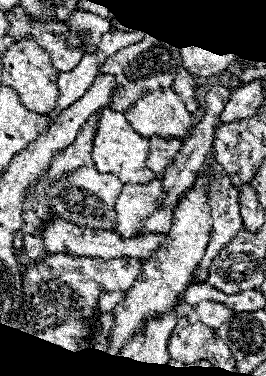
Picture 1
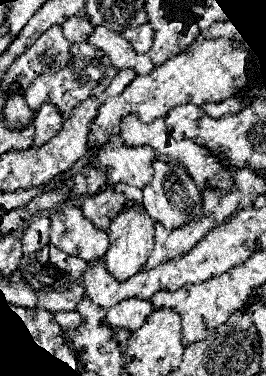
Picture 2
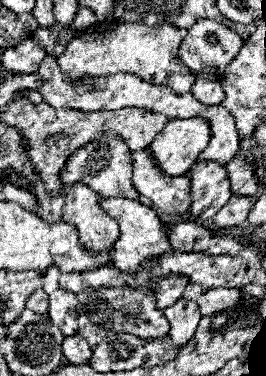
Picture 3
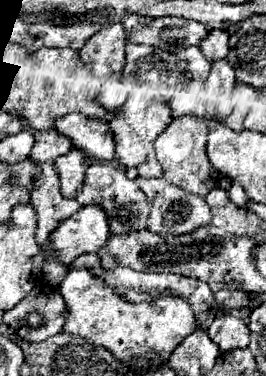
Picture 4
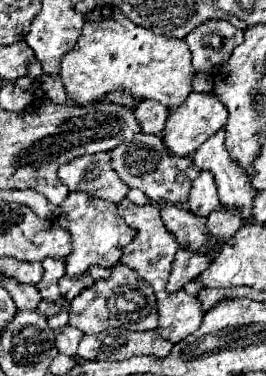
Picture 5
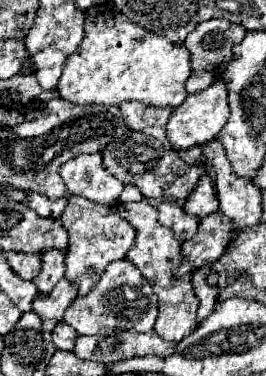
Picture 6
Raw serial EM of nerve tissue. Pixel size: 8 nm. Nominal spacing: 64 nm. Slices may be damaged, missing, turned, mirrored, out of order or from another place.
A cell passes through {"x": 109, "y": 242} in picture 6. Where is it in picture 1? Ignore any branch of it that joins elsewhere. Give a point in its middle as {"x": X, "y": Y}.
{"x": 60, "y": 235}

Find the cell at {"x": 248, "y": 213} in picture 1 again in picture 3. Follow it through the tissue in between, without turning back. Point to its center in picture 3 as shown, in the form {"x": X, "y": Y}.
{"x": 168, "y": 294}

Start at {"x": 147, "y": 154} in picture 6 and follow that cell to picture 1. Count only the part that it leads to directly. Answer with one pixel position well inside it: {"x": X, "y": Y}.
{"x": 163, "y": 152}

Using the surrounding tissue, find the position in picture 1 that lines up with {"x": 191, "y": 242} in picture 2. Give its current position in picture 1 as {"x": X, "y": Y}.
{"x": 56, "y": 174}

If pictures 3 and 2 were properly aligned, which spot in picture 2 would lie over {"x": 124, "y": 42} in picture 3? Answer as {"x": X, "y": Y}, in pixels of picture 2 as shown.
{"x": 227, "y": 302}

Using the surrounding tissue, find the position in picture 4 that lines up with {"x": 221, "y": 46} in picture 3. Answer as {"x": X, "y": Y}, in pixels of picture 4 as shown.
{"x": 27, "y": 314}

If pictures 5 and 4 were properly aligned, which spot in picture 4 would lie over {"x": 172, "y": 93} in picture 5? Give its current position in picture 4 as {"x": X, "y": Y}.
{"x": 87, "y": 277}

